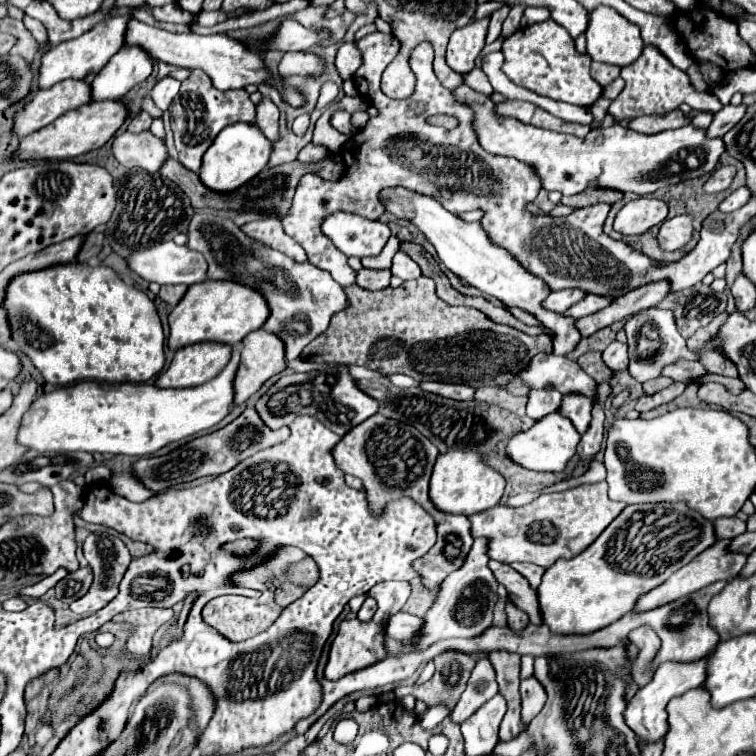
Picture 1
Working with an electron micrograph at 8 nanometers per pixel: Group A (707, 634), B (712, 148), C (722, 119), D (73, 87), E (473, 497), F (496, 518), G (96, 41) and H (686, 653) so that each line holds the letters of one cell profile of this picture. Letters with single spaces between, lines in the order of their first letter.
A H
B
C
D
E
F
G

